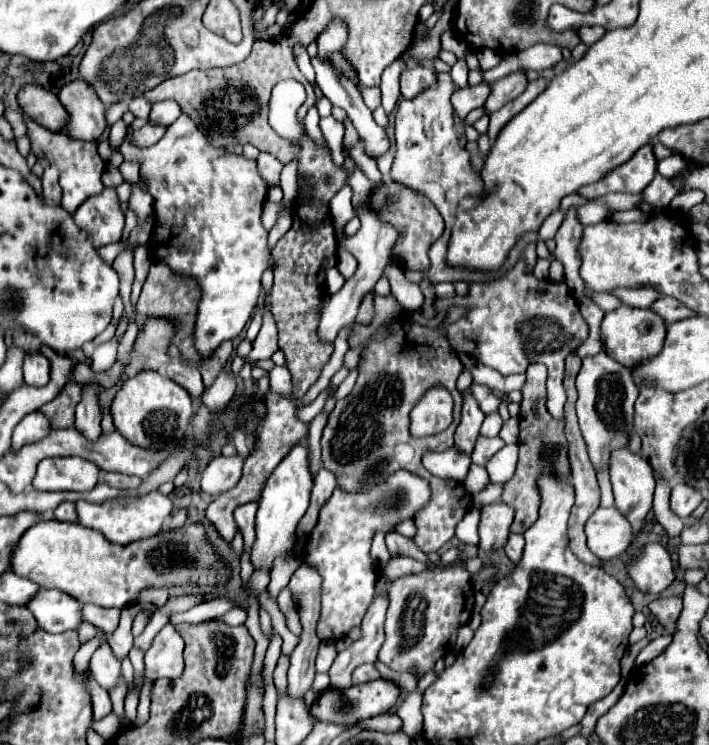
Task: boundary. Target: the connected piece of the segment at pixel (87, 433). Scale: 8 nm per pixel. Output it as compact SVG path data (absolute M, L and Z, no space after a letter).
M86 384L82 402L76 406L76 422L74 422L74 426L84 438L90 438L90 442L94 442L94 438L98 438L102 434L100 420L102 420L102 414L100 414L98 402L96 402L94 386Z

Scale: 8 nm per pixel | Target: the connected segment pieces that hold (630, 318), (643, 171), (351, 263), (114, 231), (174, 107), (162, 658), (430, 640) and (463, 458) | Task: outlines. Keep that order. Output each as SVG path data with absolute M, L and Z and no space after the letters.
M620 306L618 310L608 312L600 326L600 340L602 340L604 352L628 368L636 366L638 362L642 362L646 358L656 356L662 350L664 336L666 336L666 322L650 308Z
M642 146L628 162L622 166L610 170L606 178L600 178L598 182L590 186L578 188L576 194L582 198L596 198L604 196L608 192L626 192L626 194L640 194L654 178L656 172L656 158L652 154L652 146Z
M338 252L338 266L336 266L336 268L340 270L340 274L342 274L344 280L346 280L348 276L356 274L358 264L356 264L356 258L354 258L352 254L348 254L348 252Z
M104 188L100 194L86 198L74 212L74 220L92 232L96 248L122 240L124 212L114 188Z
M156 102L152 104L152 112L150 112L150 124L162 124L162 126L170 126L178 116L182 114L178 102Z
M166 624L156 634L150 650L144 656L144 664L143 675L133 680L133 688L124 701L128 720L136 718L140 691L147 680L178 678L184 672L184 640L172 624Z
M460 544L458 550L460 556L456 562L442 570L424 570L390 582L390 606L384 622L386 640L378 652L378 660L384 662L390 670L410 674L414 668L414 678L420 680L428 670L434 670L436 660L454 648L458 628L468 624L474 606L474 588L464 562L476 558L478 548Z
M456 446L444 452L428 452L422 456L422 464L426 470L436 474L438 478L448 478L456 482L462 482L466 478L471 463L470 456L460 453Z

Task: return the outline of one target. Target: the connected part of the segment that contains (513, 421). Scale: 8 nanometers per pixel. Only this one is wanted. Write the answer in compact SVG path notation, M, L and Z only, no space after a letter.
M510 417L509 420L507 420L500 432L499 437L501 437L505 444L513 444L517 443L518 441L518 435L519 435L519 419L518 417Z

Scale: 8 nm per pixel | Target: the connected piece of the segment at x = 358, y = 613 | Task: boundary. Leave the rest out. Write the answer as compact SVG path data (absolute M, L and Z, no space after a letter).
M398 470L398 472L390 474L390 478L386 478L384 482L378 482L370 490L346 492L342 488L336 488L332 492L332 498L328 498L328 502L320 508L318 522L316 522L314 530L310 532L310 538L308 538L308 544L304 550L304 554L306 554L304 562L310 562L322 576L322 610L320 610L320 620L316 624L316 634L320 640L338 642L352 628L360 626L362 616L374 596L374 578L378 578L376 562L370 556L370 544L372 544L374 534L376 532L384 532L384 534L394 532L394 528L400 522L412 520L414 514L418 510L422 510L422 506L426 506L426 502L430 502L430 484L424 478L410 474L408 470Z

